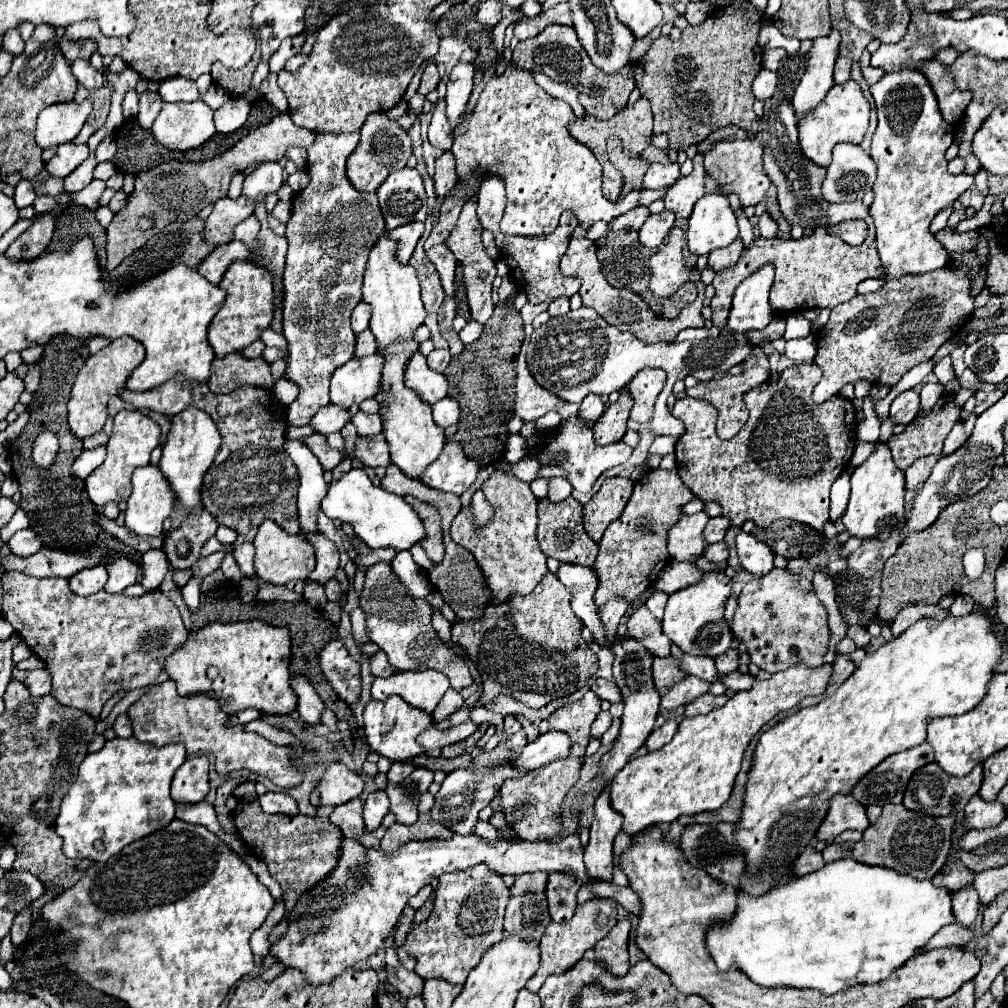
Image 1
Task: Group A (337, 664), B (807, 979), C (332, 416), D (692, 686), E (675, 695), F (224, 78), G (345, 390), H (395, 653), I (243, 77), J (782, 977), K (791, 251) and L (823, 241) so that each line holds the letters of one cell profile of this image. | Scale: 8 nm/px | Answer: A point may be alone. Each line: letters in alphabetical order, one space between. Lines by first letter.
A
B J
C
D E
F I
G
H
K L

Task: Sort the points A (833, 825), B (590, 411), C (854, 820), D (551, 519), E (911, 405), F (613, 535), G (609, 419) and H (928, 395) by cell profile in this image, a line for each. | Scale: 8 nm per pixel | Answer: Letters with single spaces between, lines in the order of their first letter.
A C
B
D
E
F
G
H

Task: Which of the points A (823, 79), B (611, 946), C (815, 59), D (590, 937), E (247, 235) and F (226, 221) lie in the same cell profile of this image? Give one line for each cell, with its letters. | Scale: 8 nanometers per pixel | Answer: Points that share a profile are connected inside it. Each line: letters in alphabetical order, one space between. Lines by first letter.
A C
B
D
E
F

